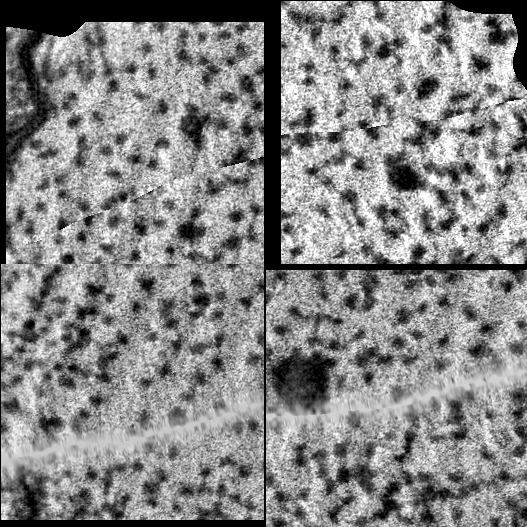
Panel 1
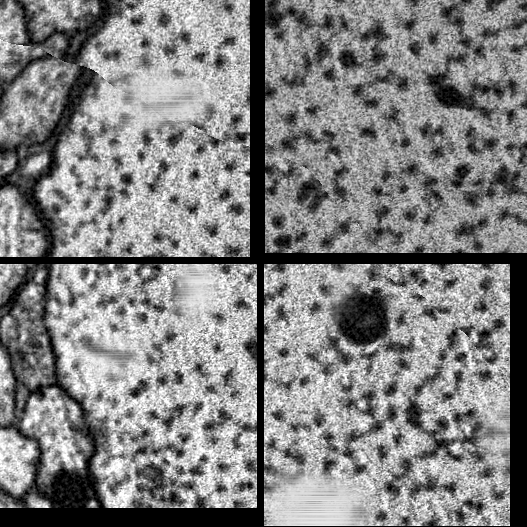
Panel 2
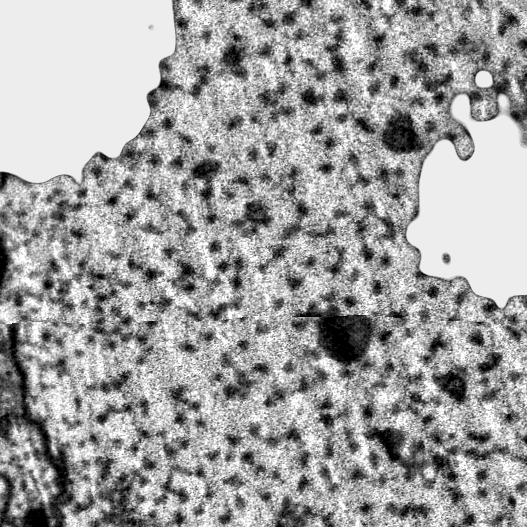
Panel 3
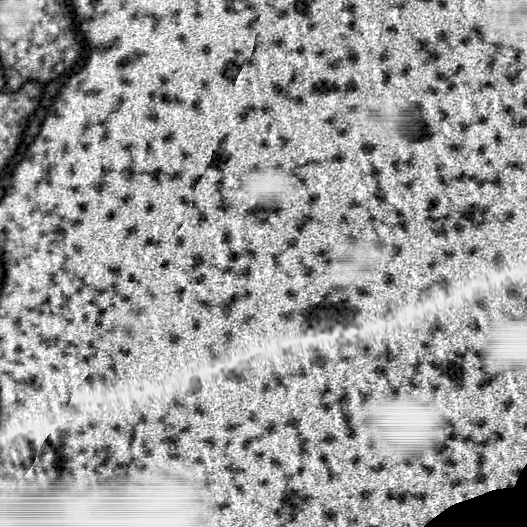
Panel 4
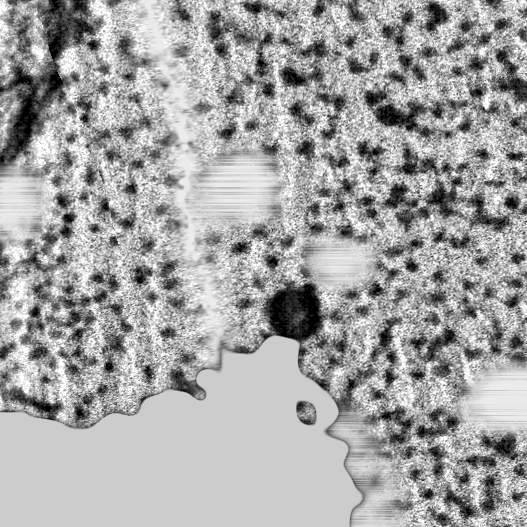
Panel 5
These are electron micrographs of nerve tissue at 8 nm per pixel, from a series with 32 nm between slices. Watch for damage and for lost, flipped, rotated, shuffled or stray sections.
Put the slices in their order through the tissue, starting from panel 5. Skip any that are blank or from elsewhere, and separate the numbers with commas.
5, 2, 1, 4, 3

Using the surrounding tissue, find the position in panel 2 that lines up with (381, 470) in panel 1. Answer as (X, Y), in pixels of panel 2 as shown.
(430, 408)

